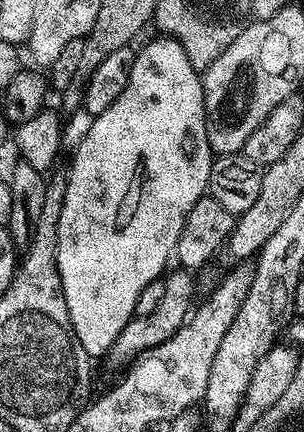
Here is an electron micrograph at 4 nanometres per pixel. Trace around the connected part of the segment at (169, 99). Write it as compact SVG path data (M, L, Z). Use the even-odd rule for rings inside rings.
M157 38L150 44L136 49L137 57L131 66L131 78L127 78L127 86L103 114L92 117L88 122L89 129L81 136L77 149L73 152L73 161L67 169L67 190L63 210L59 214L59 234L57 235L57 261L59 274L63 282L63 294L67 302L67 310L71 318L71 326L83 342L83 350L87 350L90 358L104 358L108 356L115 338L119 338L119 330L127 326L127 322L135 315L135 302L139 302L139 294L143 294L147 282L158 279L166 271L165 263L174 259L179 242L179 230L183 230L183 222L187 222L187 214L191 214L191 206L199 202L201 196L206 195L209 186L209 175L215 154L209 149L207 130L205 129L205 86L202 77L187 62L187 54L177 40Z

